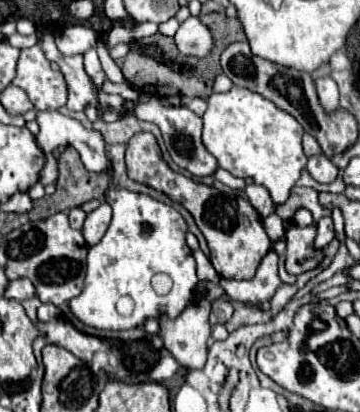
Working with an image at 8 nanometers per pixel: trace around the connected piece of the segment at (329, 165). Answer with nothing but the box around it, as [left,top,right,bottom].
[306,154,338,184]

